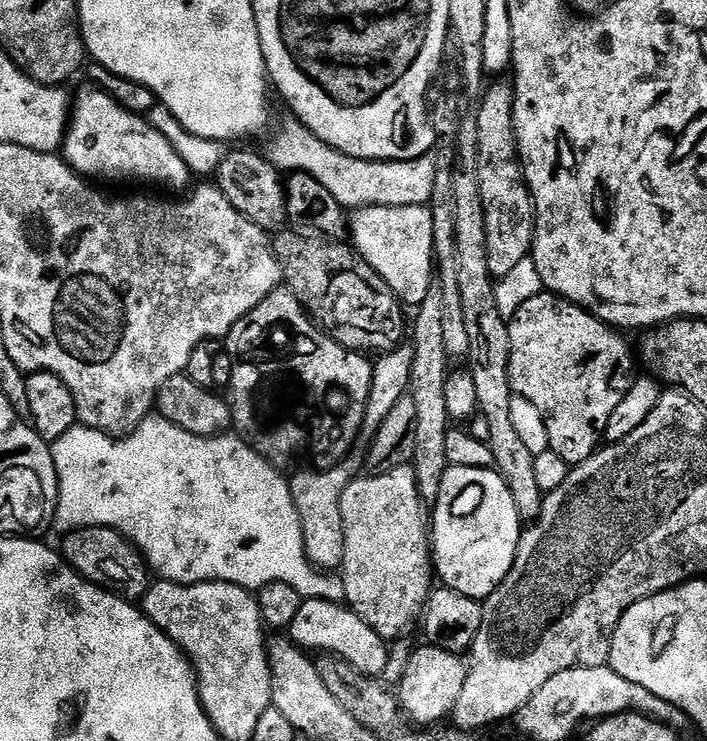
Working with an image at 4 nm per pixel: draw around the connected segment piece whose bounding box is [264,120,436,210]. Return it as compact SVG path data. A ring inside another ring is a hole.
M291 121L292 124L284 127L270 142L267 150L264 150L265 159L271 162L277 171L288 174L304 172L310 174L320 186L325 187L334 200L342 205L345 210L366 208L370 205L398 206L429 205L434 192L435 159L428 154L417 156L408 160L364 160L354 159L353 156L342 154L334 150L328 143L322 142L312 131L299 121Z

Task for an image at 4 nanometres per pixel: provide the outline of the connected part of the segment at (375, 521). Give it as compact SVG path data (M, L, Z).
M405 466L353 480L342 494L342 530L346 534L342 579L347 607L356 612L358 618L370 625L385 642L401 639L415 620L417 623L428 602L428 593L434 587L430 520L426 515L426 505L420 501L414 470Z

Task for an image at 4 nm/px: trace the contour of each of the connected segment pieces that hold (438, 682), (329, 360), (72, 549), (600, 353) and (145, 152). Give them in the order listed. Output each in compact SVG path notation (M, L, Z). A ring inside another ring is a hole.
M431 646L423 647L413 651L406 674L398 685L400 706L408 713L409 720L417 725L436 724L451 713L454 702L458 702L458 694L462 694L468 673L467 663L457 653Z
M277 290L266 294L266 298L262 298L262 302L258 302L258 306L254 306L254 310L250 310L250 314L246 314L246 318L242 318L232 327L230 333L230 340L234 343L240 344L244 340L244 336L248 336L248 340L252 344L260 343L265 344L268 348L284 348L289 344L292 347L292 368L296 372L284 372L284 368L280 365L280 356L276 352L252 352L249 356L244 356L238 362L232 365L232 377L226 389L226 399L228 405L232 408L232 428L243 439L247 440L249 448L253 448L255 452L262 458L269 460L271 464L275 464L277 468L284 470L287 469L287 464L295 462L299 456L309 456L313 460L317 469L323 470L325 468L333 468L339 464L349 452L357 447L360 440L360 427L364 424L364 415L366 414L366 402L370 398L370 386L372 385L372 365L373 361L367 355L359 352L352 352L348 348L340 345L339 340L333 338L331 335L325 334L313 321L310 319L309 313L306 311L300 299L292 292L287 290Z
M90 526L89 528L75 528L63 537L64 548L62 555L64 561L79 574L83 580L89 580L92 584L97 584L100 588L105 588L108 592L114 592L118 596L125 597L133 602L143 601L150 587L150 569L144 555L136 551L135 544L131 544L128 539L118 530L113 528L103 528L102 526Z
M542 291L534 298L530 298L530 302L522 305L522 310L518 310L518 314L514 314L514 318L508 321L508 333L510 334L510 366L508 373L510 374L510 382L515 395L526 398L526 402L532 403L538 410L538 414L542 414L542 422L546 422L546 434L548 435L548 446L550 451L558 454L558 458L562 458L569 464L575 466L586 462L601 447L604 440L604 431L606 430L606 422L610 422L610 414L614 414L614 410L618 407L618 402L622 402L622 398L626 398L626 394L630 390L634 373L632 373L632 352L634 356L634 348L623 340L621 333L613 328L610 324L603 324L598 317L591 316L585 308L580 308L577 304L572 304L569 300L564 300L561 296L550 291Z
M87 87L71 101L68 131L64 134L62 155L71 168L85 178L141 180L144 184L187 189L188 167L168 139L143 115L126 111L100 88Z

